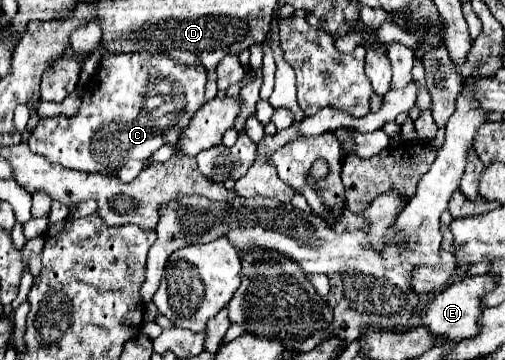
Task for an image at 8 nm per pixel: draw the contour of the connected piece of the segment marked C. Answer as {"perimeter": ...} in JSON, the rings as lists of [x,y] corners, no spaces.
{"perimeter":[[[107,52],[105,54],[105,60],[99,64],[99,70],[97,74],[93,76],[91,80],[91,86],[89,90],[85,92],[83,96],[83,102],[81,102],[81,108],[77,112],[77,116],[73,118],[65,118],[65,116],[53,116],[45,122],[41,122],[33,134],[28,139],[28,145],[32,152],[45,156],[47,160],[51,160],[53,164],[59,164],[63,168],[71,168],[71,170],[81,170],[81,172],[99,172],[99,174],[107,174],[107,172],[117,172],[125,162],[129,160],[147,160],[153,152],[157,152],[163,144],[177,144],[177,140],[181,138],[181,132],[185,128],[185,124],[189,124],[189,120],[195,116],[195,112],[207,102],[205,100],[205,82],[207,82],[207,72],[203,70],[201,64],[197,66],[185,66],[185,64],[177,64],[173,62],[171,58],[163,56],[163,54],[157,54],[157,56],[151,56],[147,52],[129,52],[129,54],[111,54]]]}

